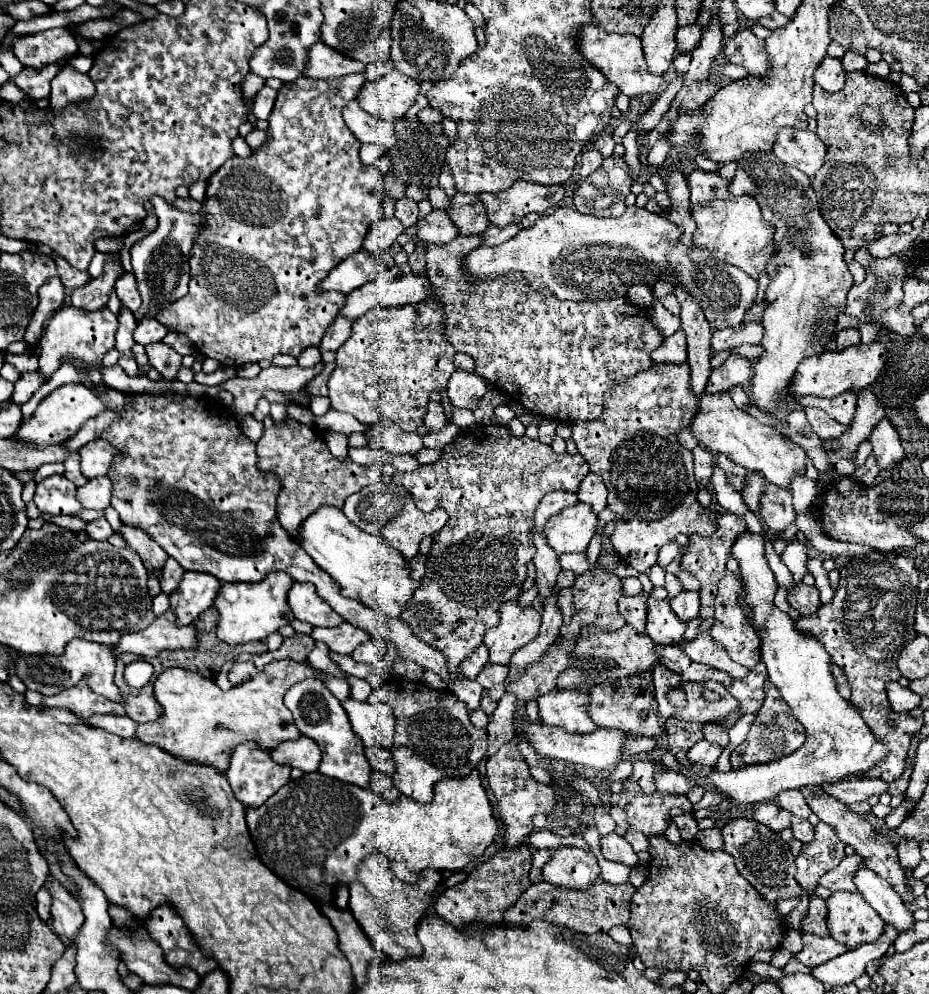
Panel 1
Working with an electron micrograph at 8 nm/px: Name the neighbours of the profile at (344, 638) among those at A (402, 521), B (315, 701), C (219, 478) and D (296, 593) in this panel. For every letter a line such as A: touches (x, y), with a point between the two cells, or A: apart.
A: apart
B: apart
C: touches (360, 627)
D: touches (330, 627)

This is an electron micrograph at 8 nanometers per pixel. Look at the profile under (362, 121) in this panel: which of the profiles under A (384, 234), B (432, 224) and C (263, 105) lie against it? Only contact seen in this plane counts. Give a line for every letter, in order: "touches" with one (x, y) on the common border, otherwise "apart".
A: apart
B: apart
C: apart

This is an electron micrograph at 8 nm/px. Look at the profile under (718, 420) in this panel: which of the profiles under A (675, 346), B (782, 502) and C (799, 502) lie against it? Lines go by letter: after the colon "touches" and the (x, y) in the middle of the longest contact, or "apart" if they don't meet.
A: apart
B: touches (777, 485)
C: touches (792, 476)

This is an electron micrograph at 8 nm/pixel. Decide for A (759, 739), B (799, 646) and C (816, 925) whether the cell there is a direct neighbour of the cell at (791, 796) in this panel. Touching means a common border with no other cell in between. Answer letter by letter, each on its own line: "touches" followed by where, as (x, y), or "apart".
A: apart
B: touches (786, 789)
C: apart

